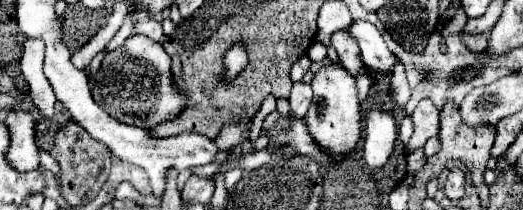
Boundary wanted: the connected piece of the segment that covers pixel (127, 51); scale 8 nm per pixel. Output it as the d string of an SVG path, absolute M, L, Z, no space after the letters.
M144 34L130 36L122 46L104 56L98 74L90 80L94 102L98 102L112 118L138 126L154 128L154 124L176 120L188 104L188 96L182 94L172 82L170 56L162 44L150 40Z

